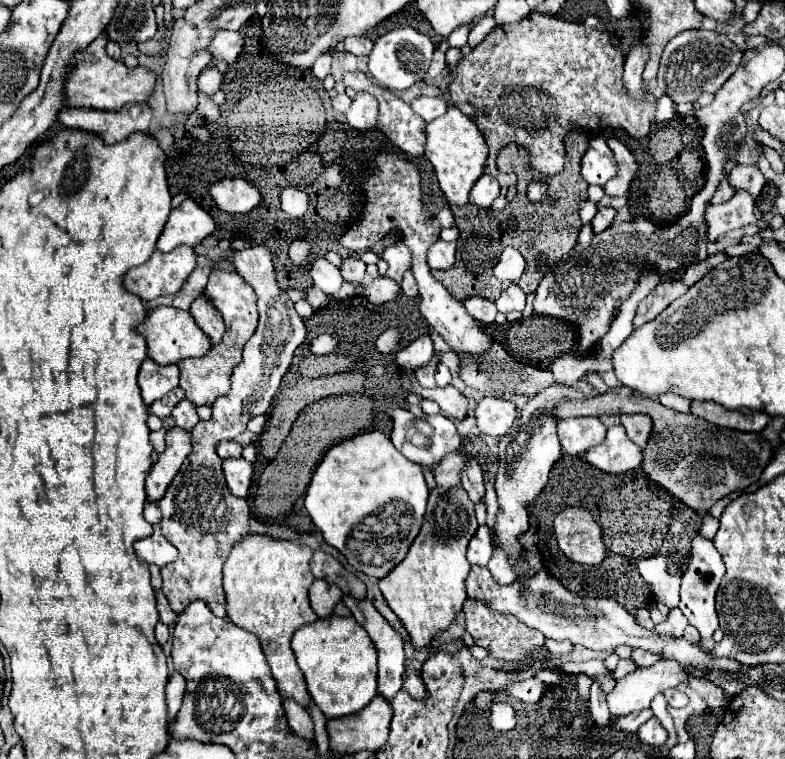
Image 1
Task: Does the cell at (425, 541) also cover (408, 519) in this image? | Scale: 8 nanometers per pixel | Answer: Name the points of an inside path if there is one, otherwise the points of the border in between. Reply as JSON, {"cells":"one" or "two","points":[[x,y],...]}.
{"cells":"two","points":[[395,567],[405,559],[409,552],[409,547],[414,543],[415,537],[417,537],[421,530],[430,491]]}

